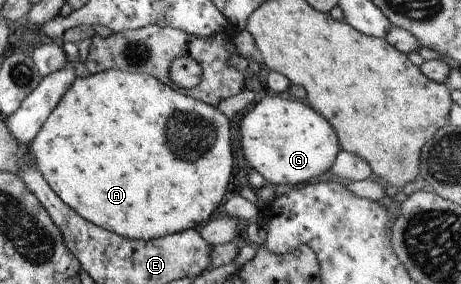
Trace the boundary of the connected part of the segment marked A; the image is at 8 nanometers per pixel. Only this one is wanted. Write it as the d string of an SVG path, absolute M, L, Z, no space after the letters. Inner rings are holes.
M108 69L84 78L77 76L73 80L56 108L48 116L48 120L44 122L38 134L28 146L28 150L32 152L35 166L43 174L46 182L83 219L127 239L149 241L196 228L202 222L209 220L218 207L222 207L222 200L228 192L228 184L230 184L230 176L232 176L232 168L234 168L230 121L216 105L209 105L200 99L195 99L188 92L160 82L152 75L142 72Z

